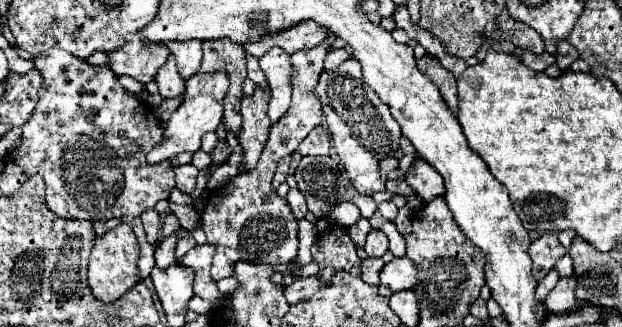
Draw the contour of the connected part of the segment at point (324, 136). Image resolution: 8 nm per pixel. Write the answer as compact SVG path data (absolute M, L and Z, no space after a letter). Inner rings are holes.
M317 126L313 128L313 132L309 132L309 136L299 144L297 152L301 152L303 156L323 156L331 152L331 136L327 134L325 126Z

